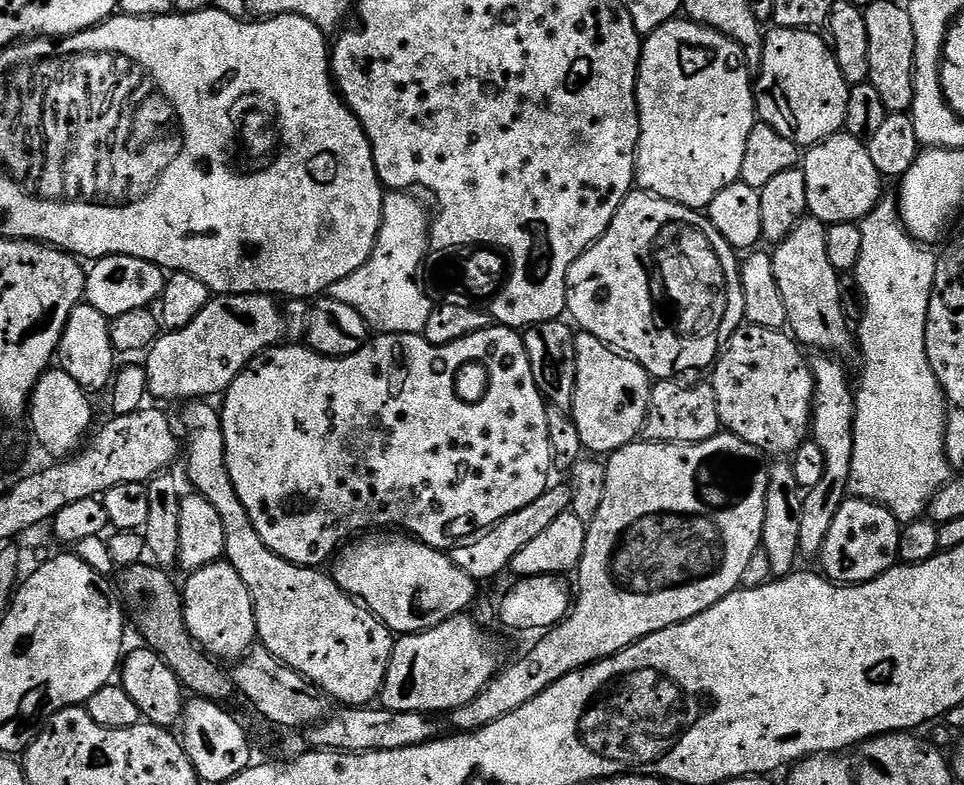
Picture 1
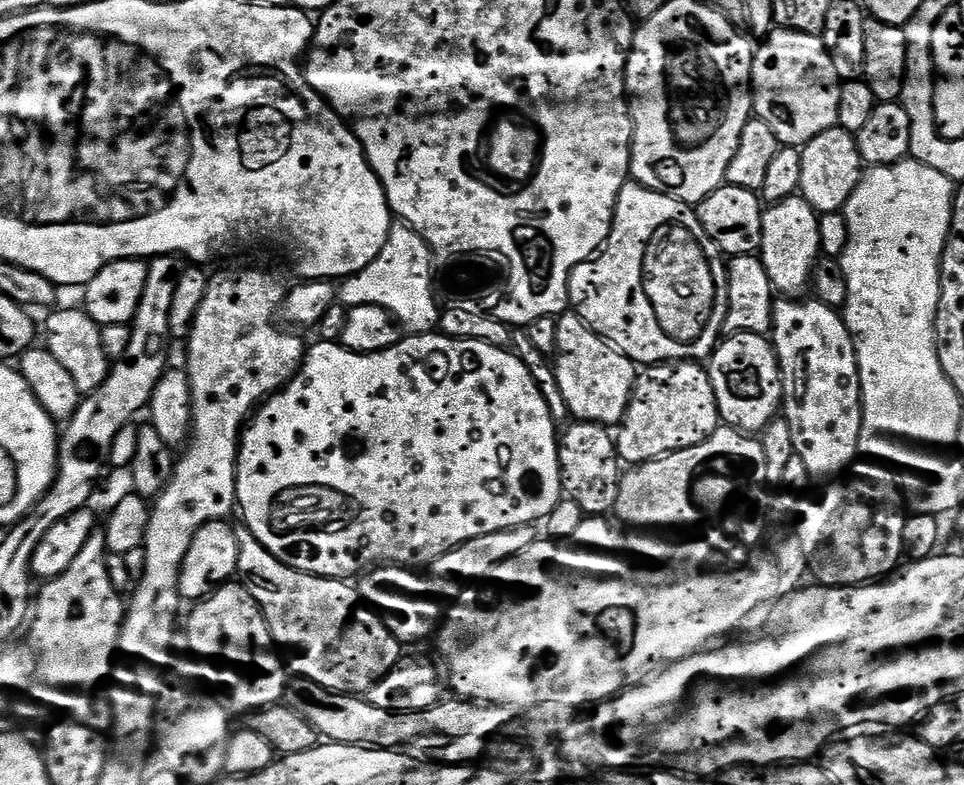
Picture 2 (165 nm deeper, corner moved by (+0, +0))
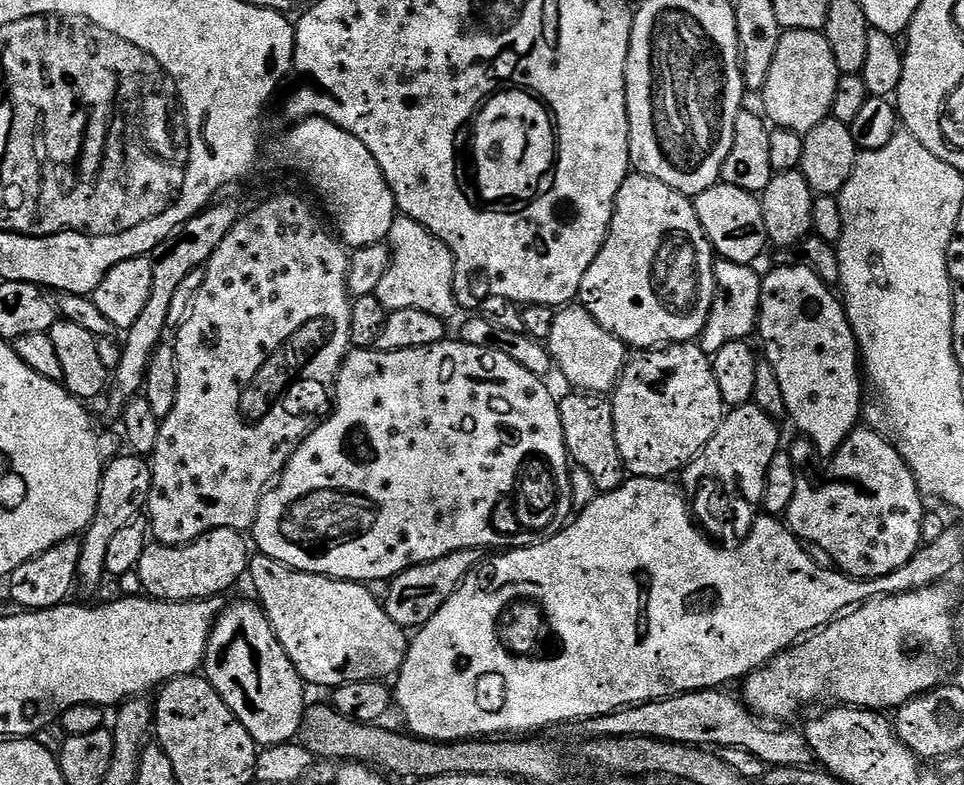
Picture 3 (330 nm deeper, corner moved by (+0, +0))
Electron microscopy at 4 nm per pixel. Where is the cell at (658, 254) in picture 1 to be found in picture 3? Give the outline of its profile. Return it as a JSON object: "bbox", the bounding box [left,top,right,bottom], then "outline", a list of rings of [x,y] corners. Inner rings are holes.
{"bbox":[578,174,716,350],"outline":[[[639,174],[627,176],[616,195],[616,209],[612,212],[612,225],[608,231],[606,242],[602,246],[598,258],[594,258],[594,262],[590,262],[590,270],[586,270],[586,274],[582,278],[582,286],[580,287],[580,295],[578,297],[582,307],[602,327],[613,332],[629,349],[651,350],[670,344],[686,344],[700,337],[702,330],[706,326],[706,318],[710,318],[710,306],[714,302],[715,293],[716,260],[714,259],[714,249],[712,243],[708,241],[708,236],[702,230],[702,222],[698,222],[695,203],[685,196],[683,192],[666,186],[666,182],[658,182],[654,178]]]}

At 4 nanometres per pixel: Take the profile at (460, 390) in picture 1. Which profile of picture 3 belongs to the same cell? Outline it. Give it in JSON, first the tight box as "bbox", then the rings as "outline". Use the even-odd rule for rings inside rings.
{"bbox":[250,338,574,582],"outline":[[[445,338],[441,344],[414,350],[377,352],[369,347],[349,351],[336,379],[334,403],[327,417],[296,447],[274,487],[260,499],[256,522],[250,529],[250,536],[256,539],[260,547],[257,549],[263,555],[296,568],[299,572],[313,572],[319,576],[330,576],[333,580],[388,582],[399,572],[434,562],[438,558],[446,558],[446,554],[454,554],[458,550],[529,548],[531,544],[539,544],[542,538],[558,535],[574,512],[570,461],[564,445],[560,406],[557,397],[552,397],[551,390],[544,383],[541,377],[518,366],[514,358],[506,358],[506,354],[498,350],[462,344],[456,338]]]}

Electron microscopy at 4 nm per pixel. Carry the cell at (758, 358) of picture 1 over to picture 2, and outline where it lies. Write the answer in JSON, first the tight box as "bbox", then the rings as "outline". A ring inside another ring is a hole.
{"bbox":[707,332,784,434],"outline":[[[753,332],[725,335],[707,361],[708,377],[714,386],[721,421],[745,434],[759,434],[770,421],[777,419],[784,399],[780,363],[768,336]]]}

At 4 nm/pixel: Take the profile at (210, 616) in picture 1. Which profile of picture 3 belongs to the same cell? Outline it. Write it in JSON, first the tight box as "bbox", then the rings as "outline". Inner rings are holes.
{"bbox":[203,603,306,749],"outline":[[[259,603],[232,604],[223,609],[212,626],[212,633],[208,636],[208,645],[204,651],[203,675],[214,686],[214,690],[230,706],[230,710],[246,726],[250,738],[261,749],[279,744],[291,744],[296,740],[296,735],[302,722],[302,714],[306,707],[304,679],[290,662],[286,650],[278,642],[274,630],[268,621],[268,615]]]}

